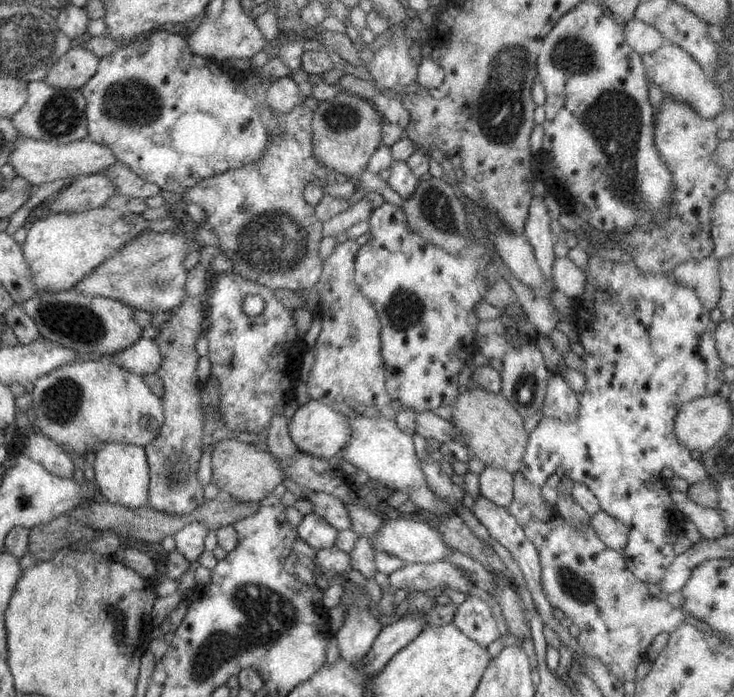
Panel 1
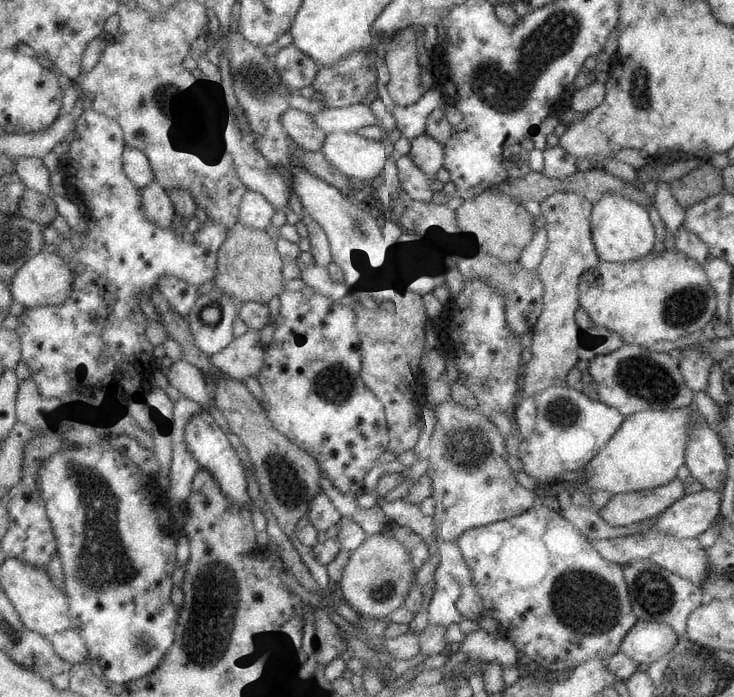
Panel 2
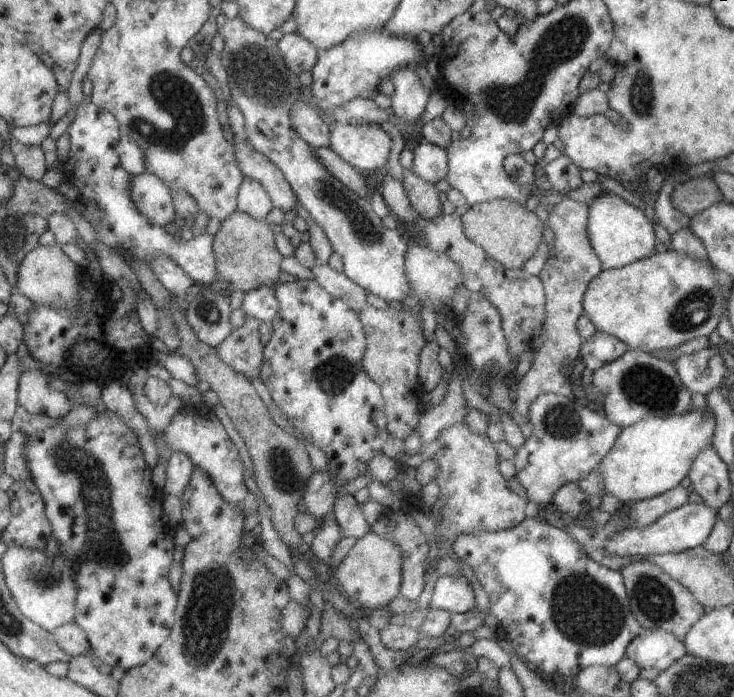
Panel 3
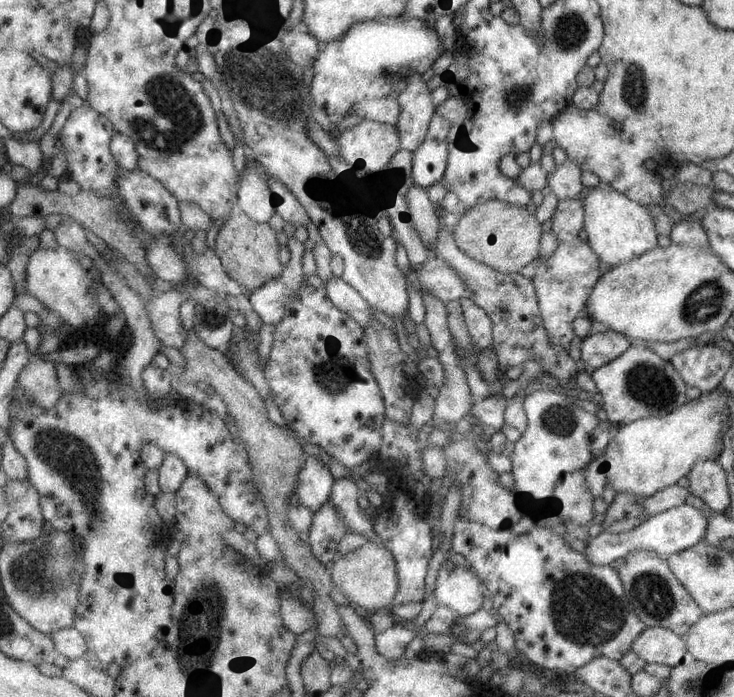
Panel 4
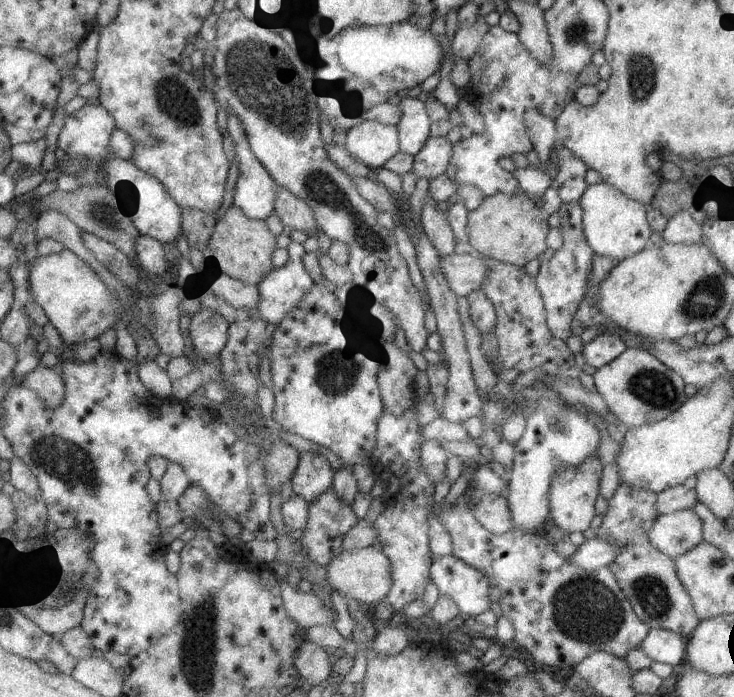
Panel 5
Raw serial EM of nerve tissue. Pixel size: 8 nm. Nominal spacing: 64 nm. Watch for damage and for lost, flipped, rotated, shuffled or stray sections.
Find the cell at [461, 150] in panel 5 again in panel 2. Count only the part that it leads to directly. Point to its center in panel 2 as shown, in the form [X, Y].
[505, 80]

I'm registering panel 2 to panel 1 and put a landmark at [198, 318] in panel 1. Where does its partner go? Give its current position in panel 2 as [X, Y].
[533, 378]

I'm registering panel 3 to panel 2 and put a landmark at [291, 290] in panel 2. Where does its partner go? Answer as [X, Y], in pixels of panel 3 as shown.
[289, 281]

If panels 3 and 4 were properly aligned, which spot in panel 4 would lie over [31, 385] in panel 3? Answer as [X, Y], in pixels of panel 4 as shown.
[29, 377]

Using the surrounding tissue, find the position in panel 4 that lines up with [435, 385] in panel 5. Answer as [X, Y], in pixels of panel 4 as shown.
[432, 384]

